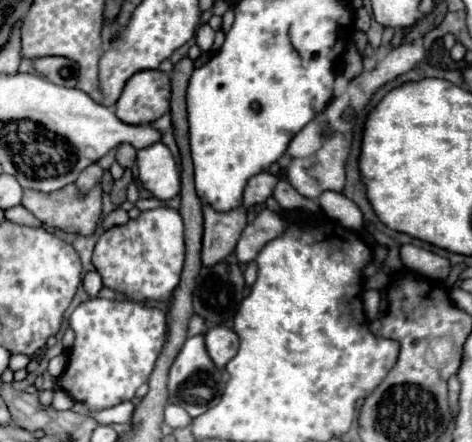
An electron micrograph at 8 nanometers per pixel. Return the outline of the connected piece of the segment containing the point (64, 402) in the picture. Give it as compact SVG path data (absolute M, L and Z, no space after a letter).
M57 390L51 406L53 406L55 410L71 410L71 408L73 408L73 404L75 404L75 402L73 402L73 400L63 392L63 390Z

